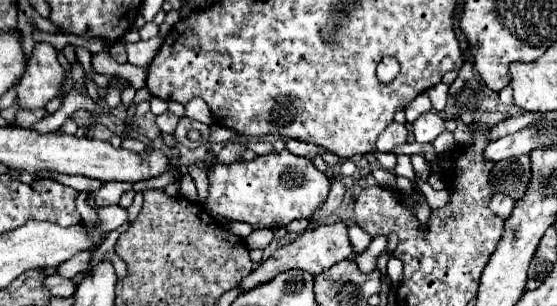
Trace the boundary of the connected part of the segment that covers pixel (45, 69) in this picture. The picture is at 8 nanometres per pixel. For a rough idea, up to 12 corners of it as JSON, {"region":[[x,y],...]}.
{"region":[[36,43],[18,103],[40,109],[62,93],[64,69],[50,43]]}

